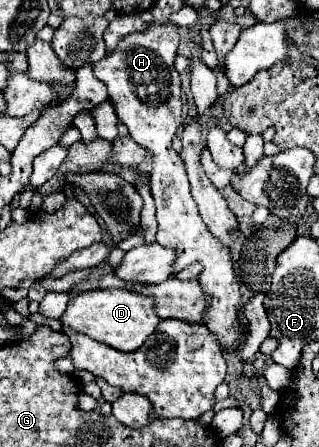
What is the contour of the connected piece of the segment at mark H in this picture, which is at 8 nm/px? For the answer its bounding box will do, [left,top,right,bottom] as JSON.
[93,24,245,346]

